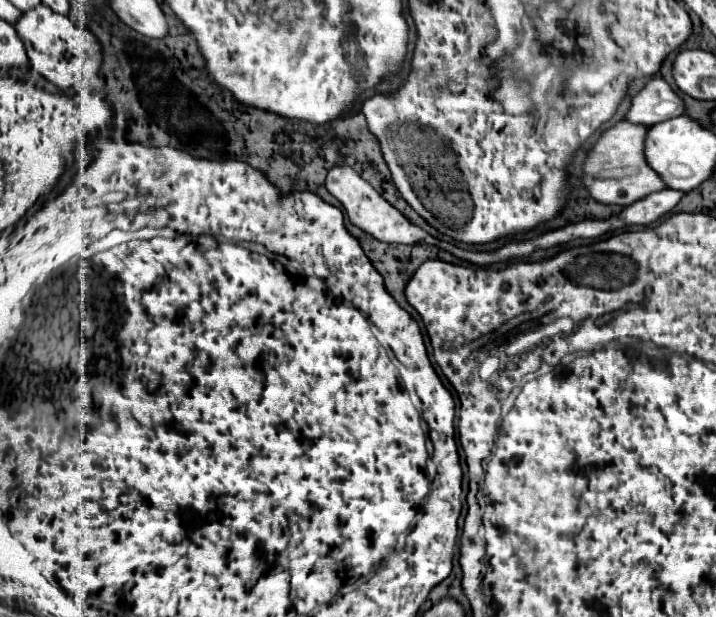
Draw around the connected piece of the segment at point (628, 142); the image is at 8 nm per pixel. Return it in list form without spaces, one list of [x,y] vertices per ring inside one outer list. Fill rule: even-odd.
[[[620,121],[606,129],[592,145],[586,161],[582,163],[582,185],[594,201],[626,207],[630,205],[630,201],[664,189],[660,177],[656,177],[656,173],[652,173],[652,169],[648,169],[648,163],[644,161],[644,133],[644,125],[628,125],[628,121]]]

